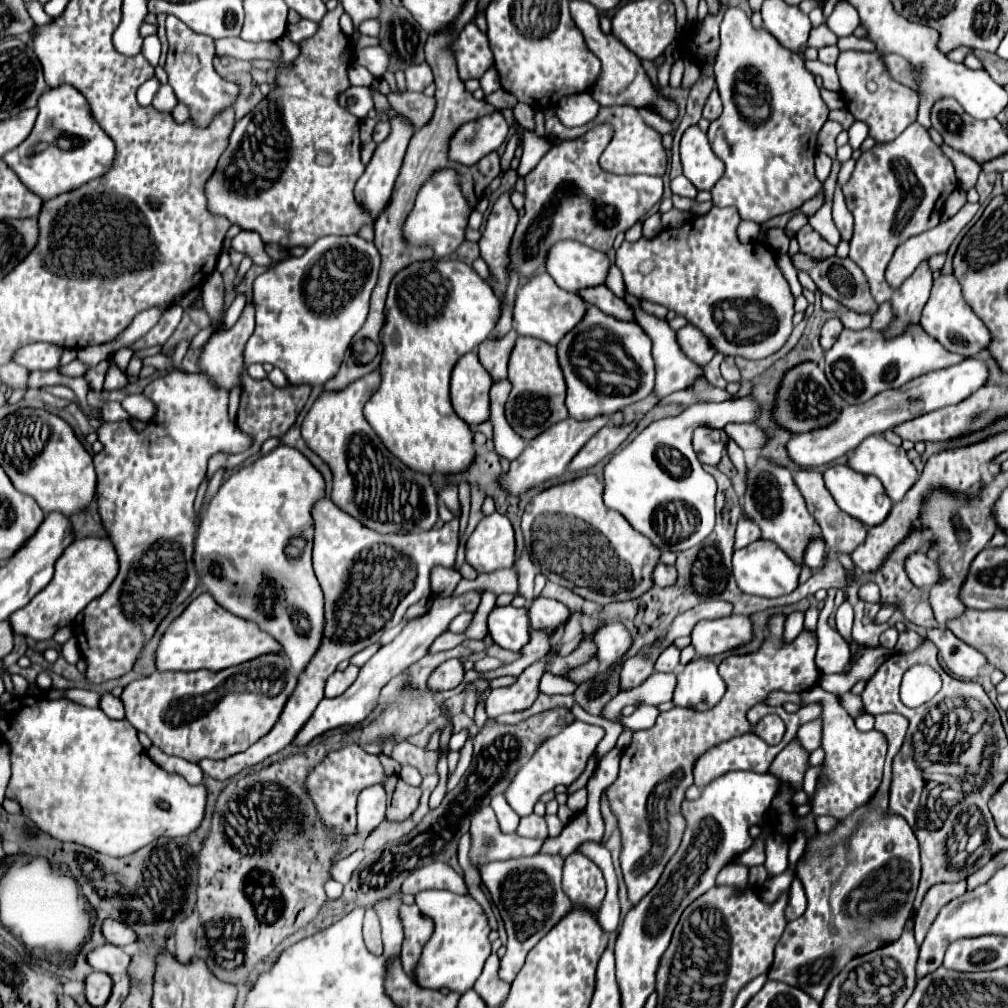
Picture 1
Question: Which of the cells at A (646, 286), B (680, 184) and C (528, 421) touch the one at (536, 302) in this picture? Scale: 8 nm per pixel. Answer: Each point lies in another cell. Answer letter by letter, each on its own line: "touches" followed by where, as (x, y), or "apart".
A: apart
B: apart
C: touches (538, 338)

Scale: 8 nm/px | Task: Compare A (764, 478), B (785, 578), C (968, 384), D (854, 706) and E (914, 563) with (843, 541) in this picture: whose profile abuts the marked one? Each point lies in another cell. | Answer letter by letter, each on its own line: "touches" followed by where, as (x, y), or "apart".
A: touches (807, 506)
B: apart
C: touches (810, 468)
D: apart
E: apart

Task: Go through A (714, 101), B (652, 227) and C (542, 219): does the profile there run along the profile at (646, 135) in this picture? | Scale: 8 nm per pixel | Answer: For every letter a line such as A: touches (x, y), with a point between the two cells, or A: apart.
A: apart
B: apart
C: touches (603, 151)

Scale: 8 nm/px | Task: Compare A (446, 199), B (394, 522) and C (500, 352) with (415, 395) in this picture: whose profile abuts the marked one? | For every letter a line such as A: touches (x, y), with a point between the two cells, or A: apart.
A: touches (441, 258)
B: touches (379, 436)
C: touches (481, 342)

